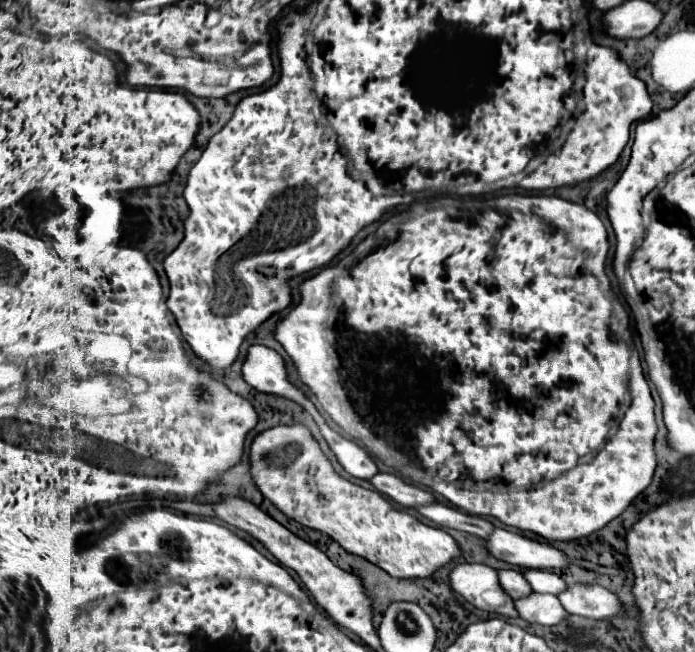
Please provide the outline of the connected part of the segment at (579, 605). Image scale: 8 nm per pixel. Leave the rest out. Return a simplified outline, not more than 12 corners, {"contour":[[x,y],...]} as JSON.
{"contour":[[575,584],[559,594],[567,612],[611,620],[623,602],[601,586]]}

